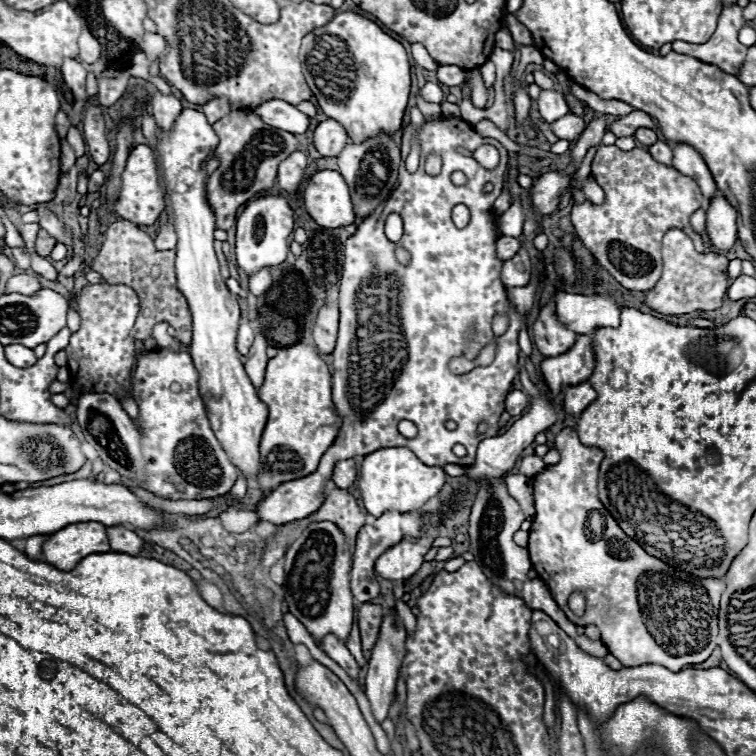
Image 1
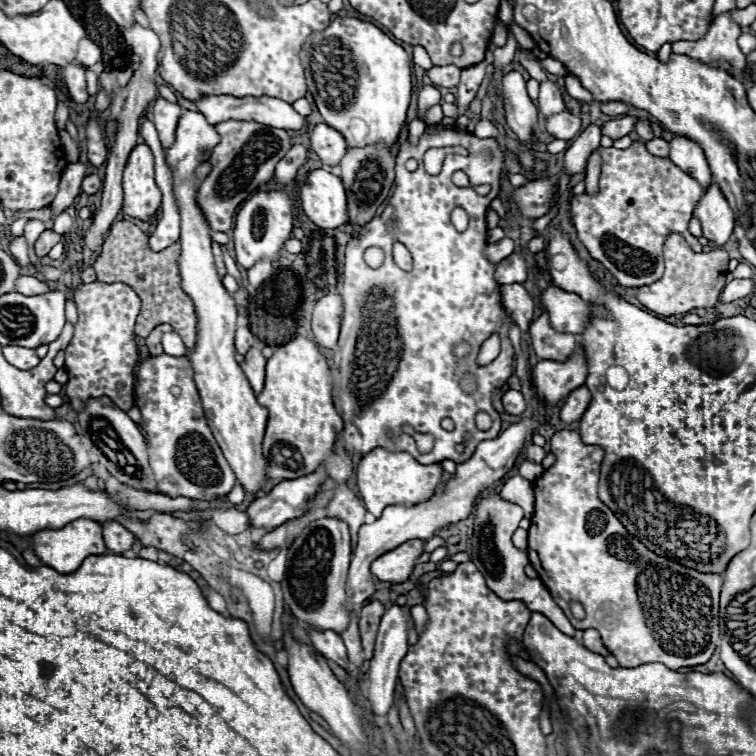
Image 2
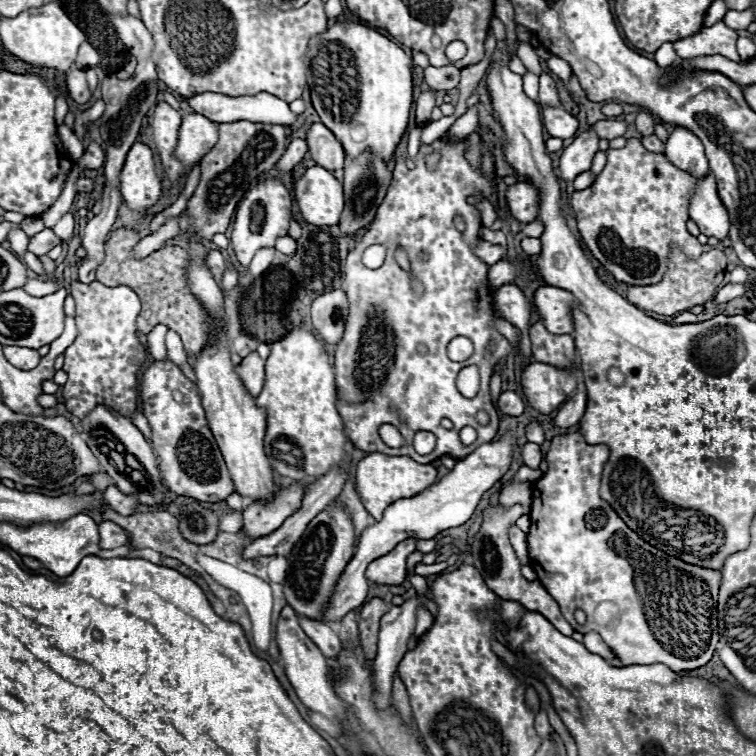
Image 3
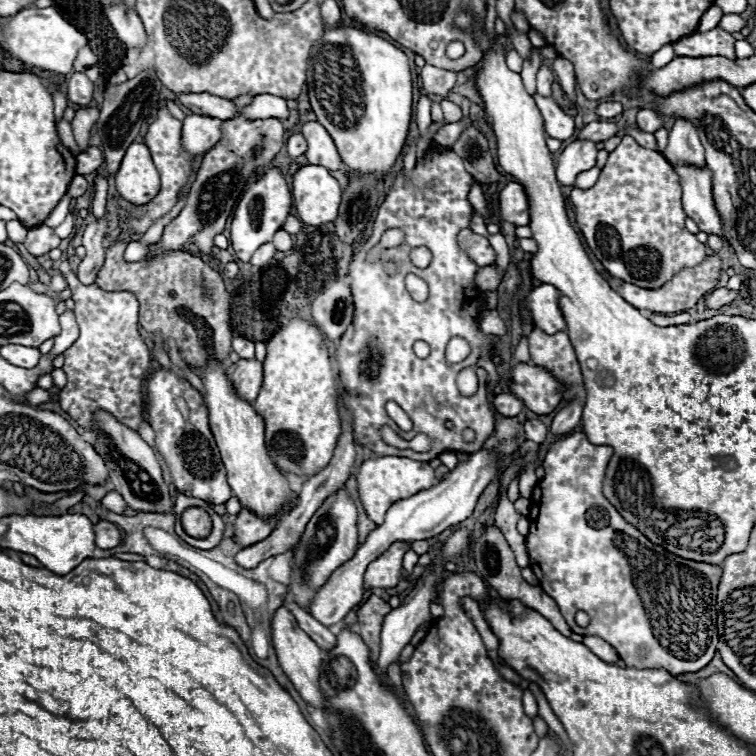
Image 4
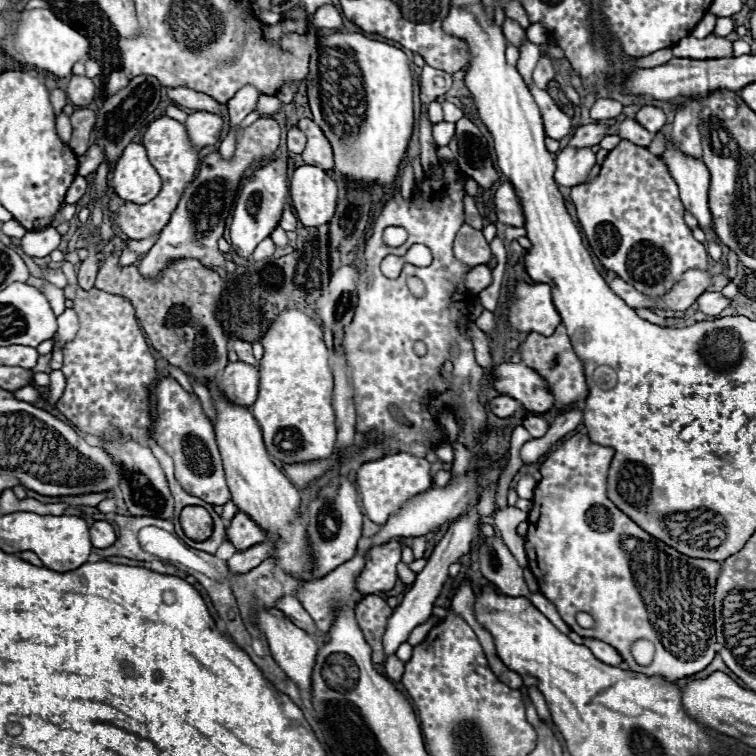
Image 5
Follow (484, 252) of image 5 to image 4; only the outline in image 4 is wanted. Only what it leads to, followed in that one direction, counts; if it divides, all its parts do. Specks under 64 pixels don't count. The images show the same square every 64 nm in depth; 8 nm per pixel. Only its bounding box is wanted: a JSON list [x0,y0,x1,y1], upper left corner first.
[458,228,496,266]

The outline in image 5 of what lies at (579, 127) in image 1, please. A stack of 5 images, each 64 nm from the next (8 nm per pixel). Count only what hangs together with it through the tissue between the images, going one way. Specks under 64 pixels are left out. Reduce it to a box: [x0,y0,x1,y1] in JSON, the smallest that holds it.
[528,82,572,140]

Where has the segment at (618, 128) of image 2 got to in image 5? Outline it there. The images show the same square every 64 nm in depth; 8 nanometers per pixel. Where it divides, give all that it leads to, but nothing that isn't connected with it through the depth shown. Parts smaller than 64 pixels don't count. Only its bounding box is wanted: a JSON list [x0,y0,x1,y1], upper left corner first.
[568,124,606,148]

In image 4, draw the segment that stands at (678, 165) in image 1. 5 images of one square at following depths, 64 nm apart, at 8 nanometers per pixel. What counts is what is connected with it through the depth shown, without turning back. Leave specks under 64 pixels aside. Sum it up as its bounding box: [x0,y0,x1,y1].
[664,118,704,166]

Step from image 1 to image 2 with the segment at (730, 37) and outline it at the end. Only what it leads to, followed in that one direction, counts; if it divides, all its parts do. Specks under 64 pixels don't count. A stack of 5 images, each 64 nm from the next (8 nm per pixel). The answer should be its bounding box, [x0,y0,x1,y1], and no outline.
[672,14,746,68]

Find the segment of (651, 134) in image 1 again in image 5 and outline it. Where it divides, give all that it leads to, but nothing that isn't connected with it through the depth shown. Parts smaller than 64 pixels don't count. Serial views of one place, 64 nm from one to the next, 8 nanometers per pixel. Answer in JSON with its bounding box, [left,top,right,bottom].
[636,106,666,132]

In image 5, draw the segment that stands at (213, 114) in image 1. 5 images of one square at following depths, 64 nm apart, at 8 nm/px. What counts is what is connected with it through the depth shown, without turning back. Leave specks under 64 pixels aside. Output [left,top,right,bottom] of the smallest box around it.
[166,86,282,116]

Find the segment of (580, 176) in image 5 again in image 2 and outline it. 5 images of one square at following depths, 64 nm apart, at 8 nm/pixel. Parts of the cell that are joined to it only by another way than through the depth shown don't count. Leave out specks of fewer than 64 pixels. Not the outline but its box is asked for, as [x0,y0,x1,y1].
[562,124,602,176]

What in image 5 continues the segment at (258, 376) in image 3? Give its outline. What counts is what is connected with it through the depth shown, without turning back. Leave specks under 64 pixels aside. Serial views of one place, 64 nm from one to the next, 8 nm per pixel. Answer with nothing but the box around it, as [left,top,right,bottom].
[218,362,258,408]

